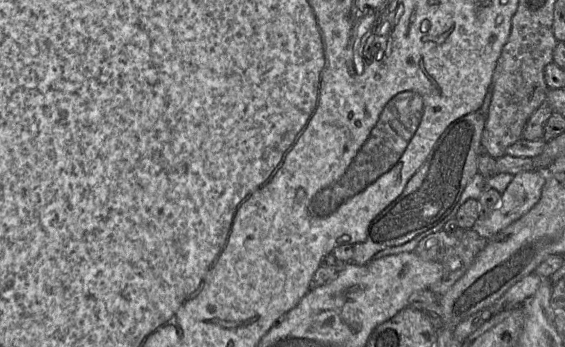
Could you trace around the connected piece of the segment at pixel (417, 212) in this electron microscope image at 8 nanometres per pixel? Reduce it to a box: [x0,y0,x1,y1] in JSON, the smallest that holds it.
[352,111,486,263]

